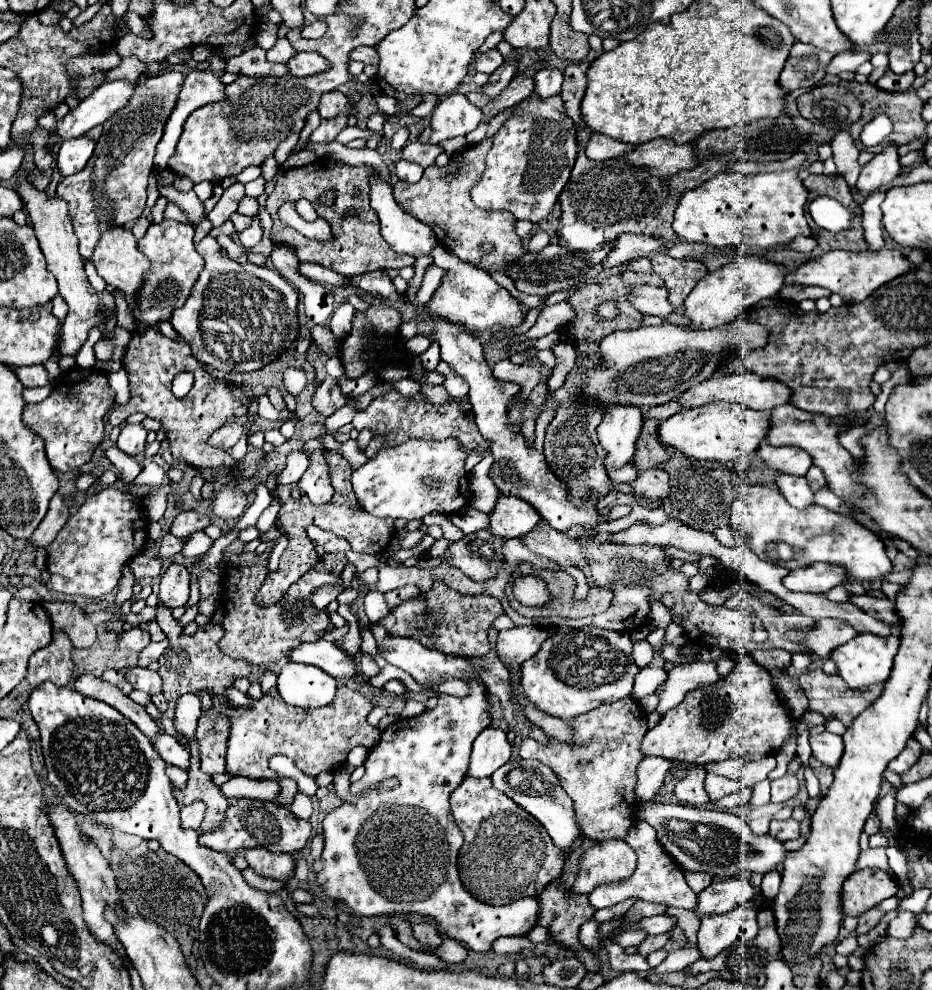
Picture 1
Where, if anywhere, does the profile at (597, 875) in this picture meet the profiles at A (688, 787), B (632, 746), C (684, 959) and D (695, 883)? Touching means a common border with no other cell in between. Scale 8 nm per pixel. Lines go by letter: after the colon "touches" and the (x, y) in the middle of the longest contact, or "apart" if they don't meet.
A: apart
B: touches (608, 839)
C: apart
D: apart

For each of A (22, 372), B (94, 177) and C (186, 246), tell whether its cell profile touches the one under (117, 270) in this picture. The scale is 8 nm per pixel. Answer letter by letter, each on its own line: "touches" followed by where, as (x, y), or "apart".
A: apart
B: touches (93, 252)
C: touches (147, 270)

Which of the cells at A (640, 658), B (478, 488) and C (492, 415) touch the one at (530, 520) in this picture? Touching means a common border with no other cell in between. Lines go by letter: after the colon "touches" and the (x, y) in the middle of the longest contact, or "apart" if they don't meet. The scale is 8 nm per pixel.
A: apart
B: touches (494, 503)
C: touches (523, 501)

